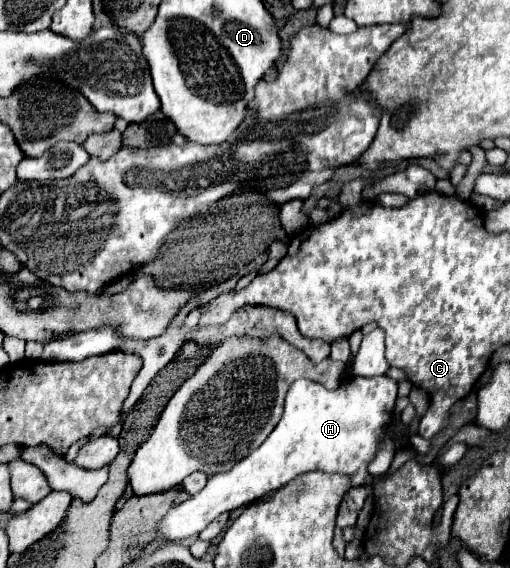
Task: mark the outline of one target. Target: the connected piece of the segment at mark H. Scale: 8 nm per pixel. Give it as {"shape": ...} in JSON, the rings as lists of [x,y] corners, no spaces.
{"shape":[[[388,376],[352,378],[336,390],[328,390],[308,378],[296,380],[286,394],[284,414],[264,444],[230,470],[210,476],[208,484],[192,498],[174,504],[156,524],[152,542],[176,542],[194,534],[198,536],[222,512],[258,500],[262,494],[278,490],[310,470],[342,472],[352,476],[352,486],[362,486],[368,476],[366,466],[386,432],[397,397],[398,382]]]}

